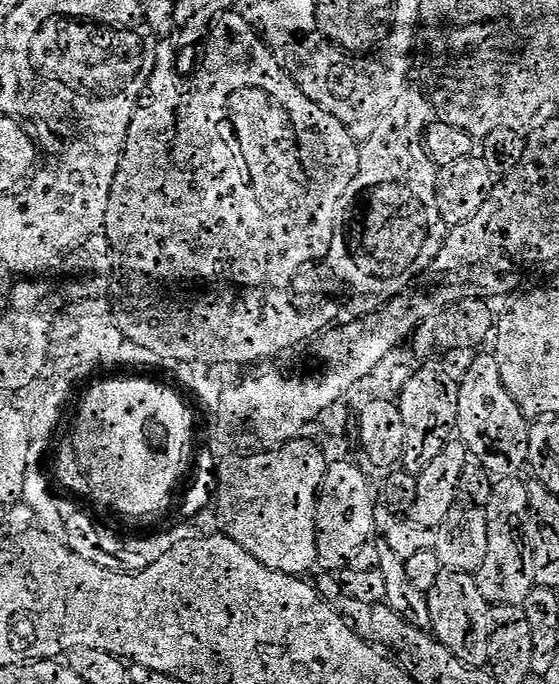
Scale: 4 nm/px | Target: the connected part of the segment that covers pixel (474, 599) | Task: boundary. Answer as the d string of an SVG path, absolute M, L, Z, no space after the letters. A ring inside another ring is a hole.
M446 572L438 574L434 590L428 593L430 602L431 633L454 658L466 662L472 668L483 668L490 658L490 634L492 633L492 608L482 598L476 577L471 572Z

